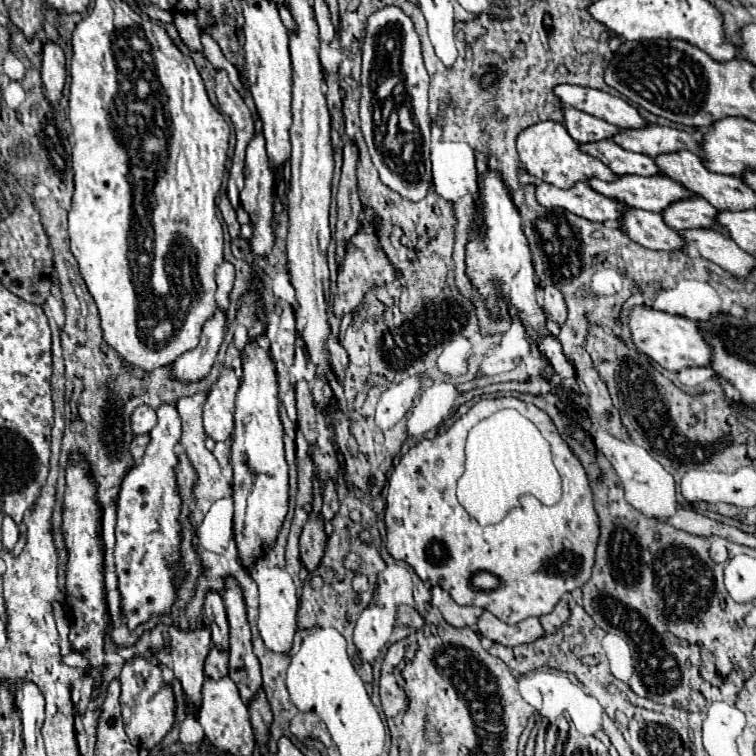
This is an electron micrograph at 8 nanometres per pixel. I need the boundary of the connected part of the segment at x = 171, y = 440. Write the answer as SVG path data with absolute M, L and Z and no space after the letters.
M174 403L158 407L158 423L150 431L150 445L144 461L134 465L120 489L116 507L116 573L122 597L122 613L130 629L152 615L168 613L176 601L176 579L170 563L178 559L180 545L180 497L176 493L174 467L178 463L174 445L180 441L180 415Z

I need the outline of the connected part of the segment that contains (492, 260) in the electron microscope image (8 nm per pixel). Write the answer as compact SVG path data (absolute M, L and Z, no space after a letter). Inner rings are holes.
M488 167L482 177L484 177L482 183L484 207L480 213L476 213L476 221L484 223L486 231L478 231L478 237L472 239L466 247L466 265L468 265L466 273L474 283L474 287L478 289L478 293L486 299L492 313L506 313L508 303L512 303L526 327L532 327L536 333L544 333L548 315L540 305L542 289L534 281L532 257L530 257L528 241L522 231L518 209L508 195L506 183L500 179L500 175L494 169ZM498 279L502 279L504 285L498 285Z

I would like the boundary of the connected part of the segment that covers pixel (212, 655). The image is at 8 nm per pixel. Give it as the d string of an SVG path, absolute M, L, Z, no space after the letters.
M212 647L210 653L208 653L208 657L206 657L206 665L204 665L206 677L210 677L210 679L226 677L228 675L226 667L228 667L228 651Z

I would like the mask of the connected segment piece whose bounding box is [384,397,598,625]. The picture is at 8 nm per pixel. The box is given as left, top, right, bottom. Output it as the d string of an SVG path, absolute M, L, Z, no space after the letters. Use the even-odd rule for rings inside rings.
M516 397L478 401L448 431L436 435L430 441L416 443L406 455L402 455L388 483L390 487L386 495L384 517L388 529L388 553L394 559L412 565L422 581L430 579L434 585L440 585L458 605L476 605L490 611L500 621L516 625L522 619L542 617L550 613L564 593L582 587L590 579L598 543L598 515L592 505L588 475L580 459L560 437L550 415L536 405L524 403ZM506 407L518 409L550 441L554 465L562 475L564 493L562 499L552 507L544 507L540 501L524 497L522 505L510 511L500 523L480 527L478 521L472 519L456 499L456 481L464 471L466 459L464 443L468 431L480 419ZM440 541L444 547L442 557ZM562 551L564 561L568 563L568 571L564 571L564 577L556 569ZM476 571L492 571L498 577L500 585L492 591L474 589L470 579Z

